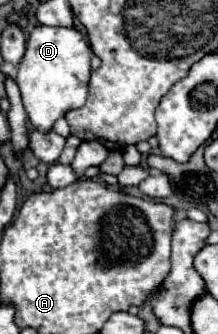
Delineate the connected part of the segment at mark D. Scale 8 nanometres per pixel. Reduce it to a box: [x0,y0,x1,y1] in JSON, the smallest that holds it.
[16,25,94,131]

